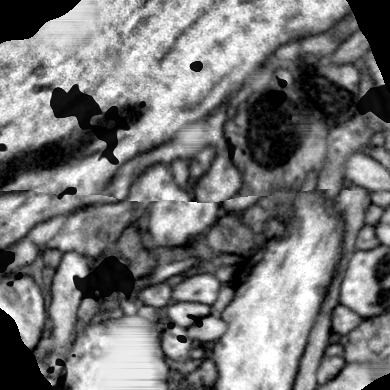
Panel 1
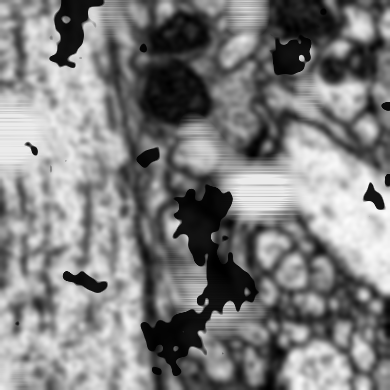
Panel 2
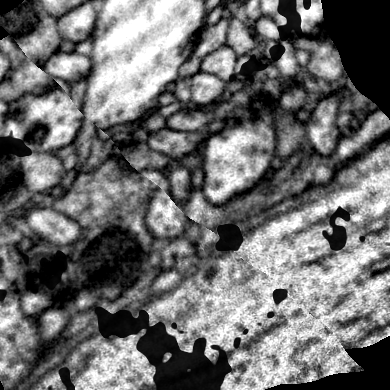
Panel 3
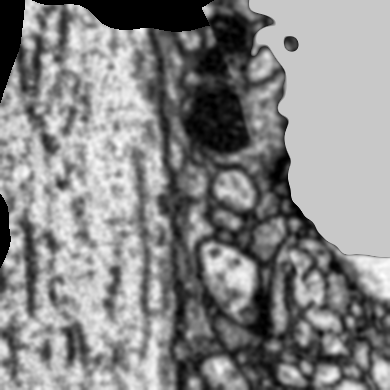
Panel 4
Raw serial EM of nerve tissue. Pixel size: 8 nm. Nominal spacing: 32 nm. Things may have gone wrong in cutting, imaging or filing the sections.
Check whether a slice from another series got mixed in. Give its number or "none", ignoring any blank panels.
none

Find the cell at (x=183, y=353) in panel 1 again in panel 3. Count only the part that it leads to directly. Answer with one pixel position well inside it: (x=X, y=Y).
(x=241, y=37)

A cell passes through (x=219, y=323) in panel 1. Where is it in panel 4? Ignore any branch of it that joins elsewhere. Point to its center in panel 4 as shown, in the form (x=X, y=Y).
(x=339, y=292)

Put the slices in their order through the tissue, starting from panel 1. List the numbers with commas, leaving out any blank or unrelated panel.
1, 2, 4, 3

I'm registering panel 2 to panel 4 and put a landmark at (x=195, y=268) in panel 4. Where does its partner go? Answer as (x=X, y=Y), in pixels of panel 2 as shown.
(x=158, y=233)

